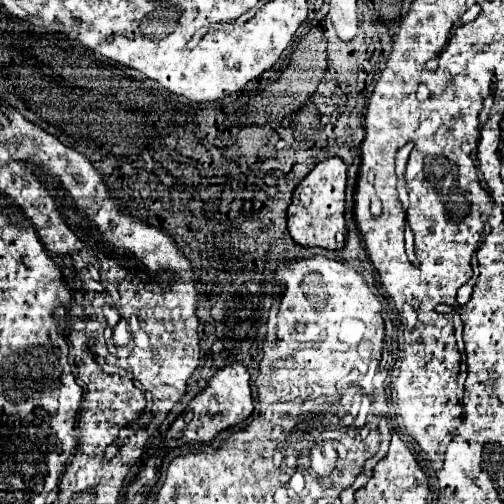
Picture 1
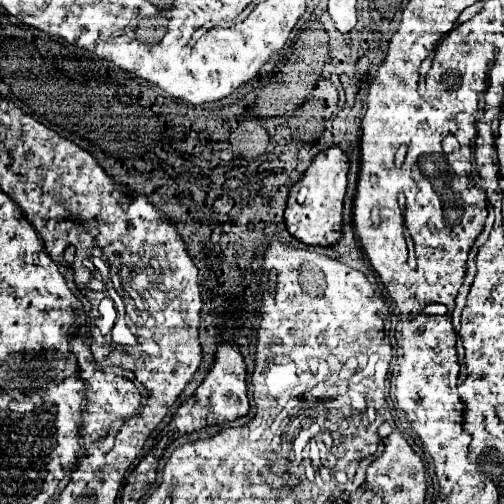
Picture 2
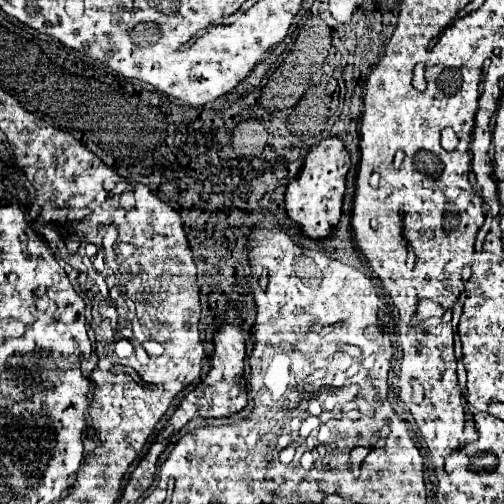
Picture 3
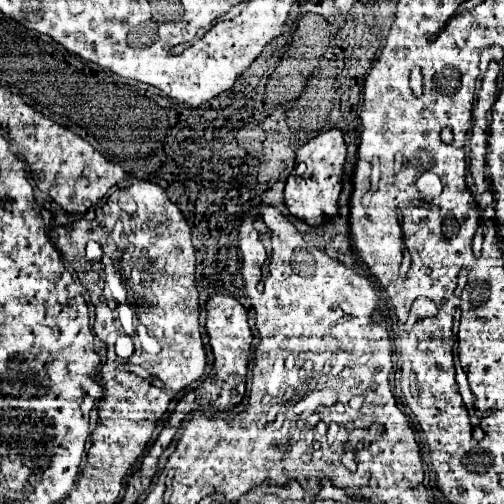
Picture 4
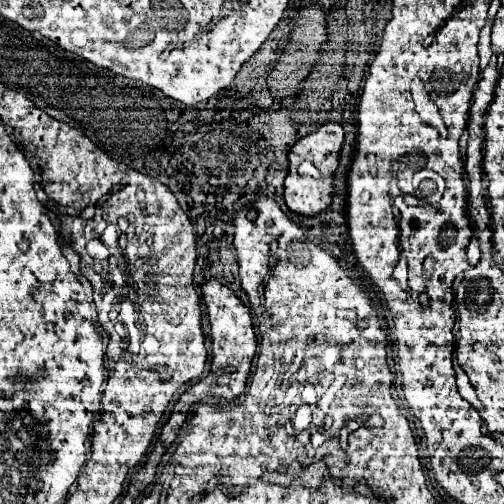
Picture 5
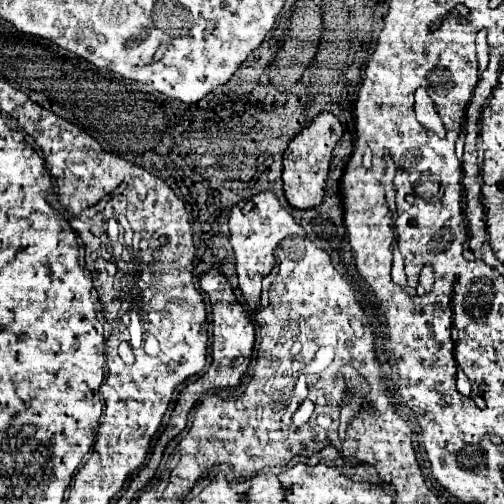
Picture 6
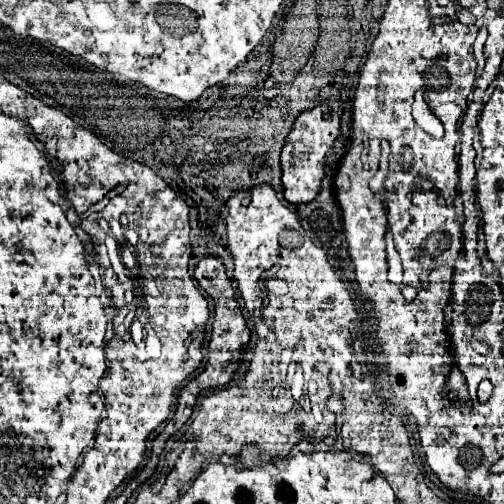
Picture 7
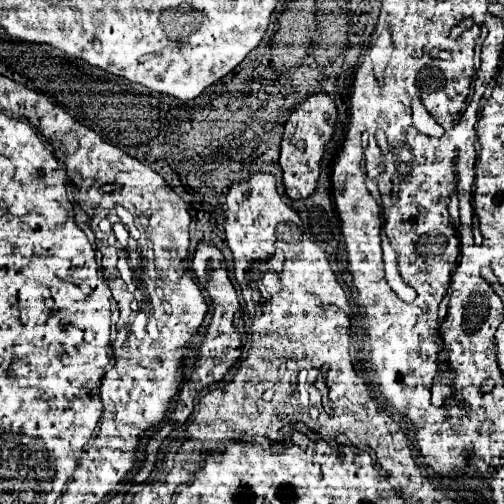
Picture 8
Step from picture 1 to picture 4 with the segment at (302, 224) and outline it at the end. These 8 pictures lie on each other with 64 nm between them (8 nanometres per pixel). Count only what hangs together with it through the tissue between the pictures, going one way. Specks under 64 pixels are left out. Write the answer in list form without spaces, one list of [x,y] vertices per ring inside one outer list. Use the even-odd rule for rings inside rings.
[[[338,128],[320,132],[312,140],[302,144],[296,150],[296,162],[304,162],[308,166],[310,176],[292,174],[286,180],[284,202],[286,202],[288,212],[292,216],[300,218],[300,220],[306,220],[312,226],[322,224],[324,220],[336,216],[338,214],[338,194],[340,194],[340,188],[342,188],[340,178],[342,178],[344,160],[346,160],[346,144],[344,144],[342,132]]]

